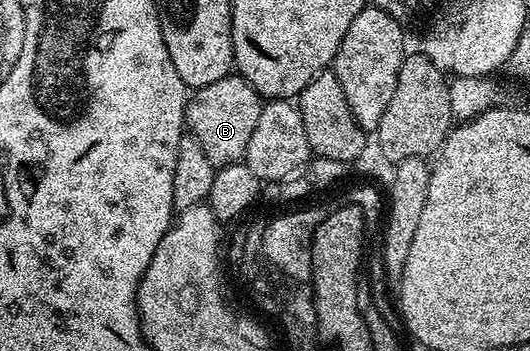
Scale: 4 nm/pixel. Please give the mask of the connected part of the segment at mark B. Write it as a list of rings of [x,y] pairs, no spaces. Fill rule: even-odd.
[[[238,73],[226,74],[213,84],[198,87],[188,97],[185,111],[185,126],[190,137],[196,138],[205,150],[205,156],[217,168],[231,166],[246,155],[249,148],[249,136],[256,127],[264,103],[259,93]]]

